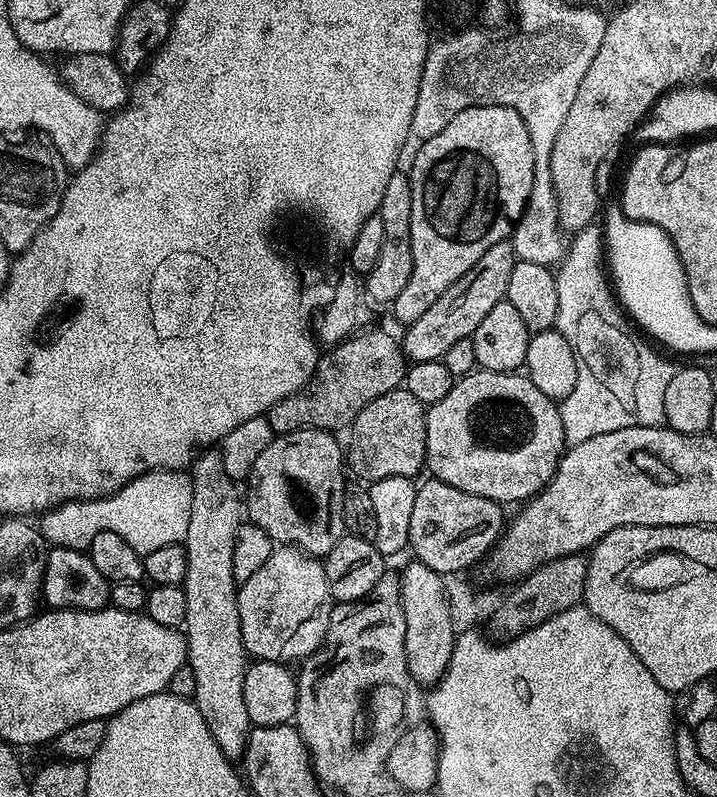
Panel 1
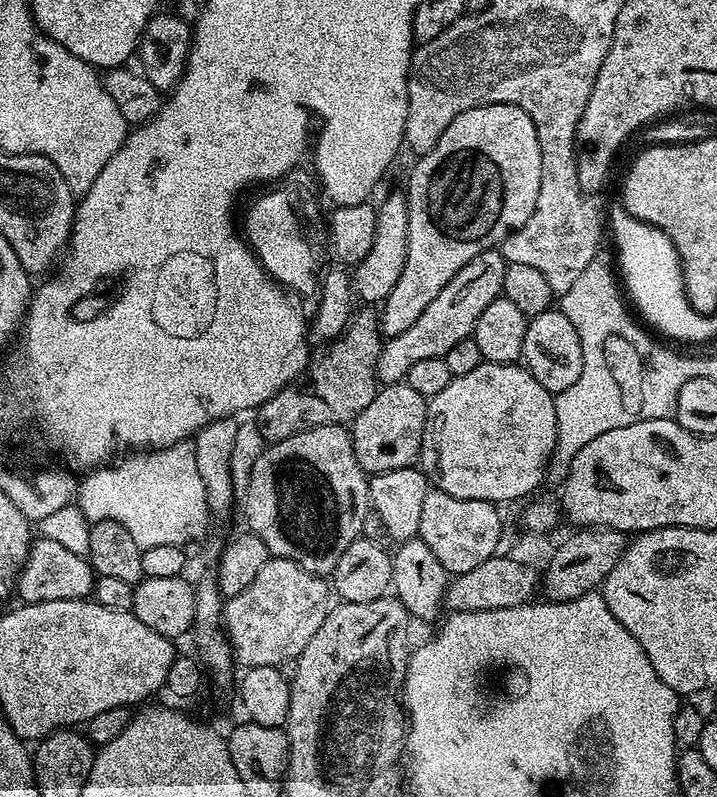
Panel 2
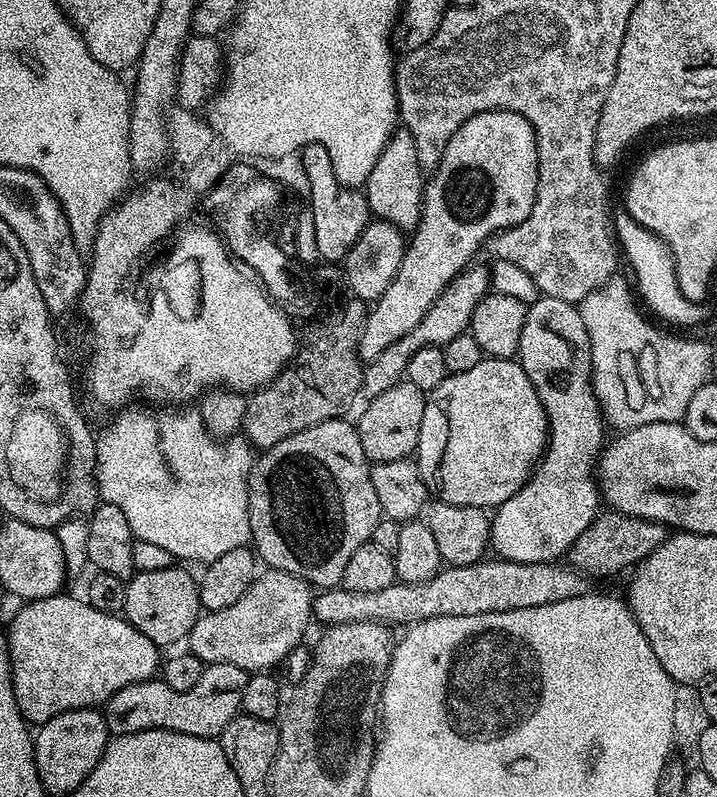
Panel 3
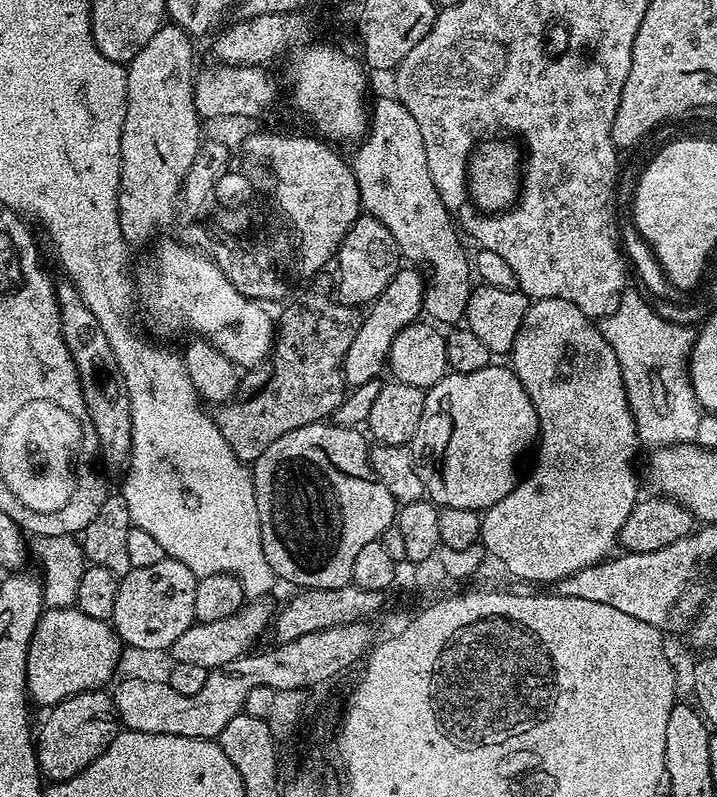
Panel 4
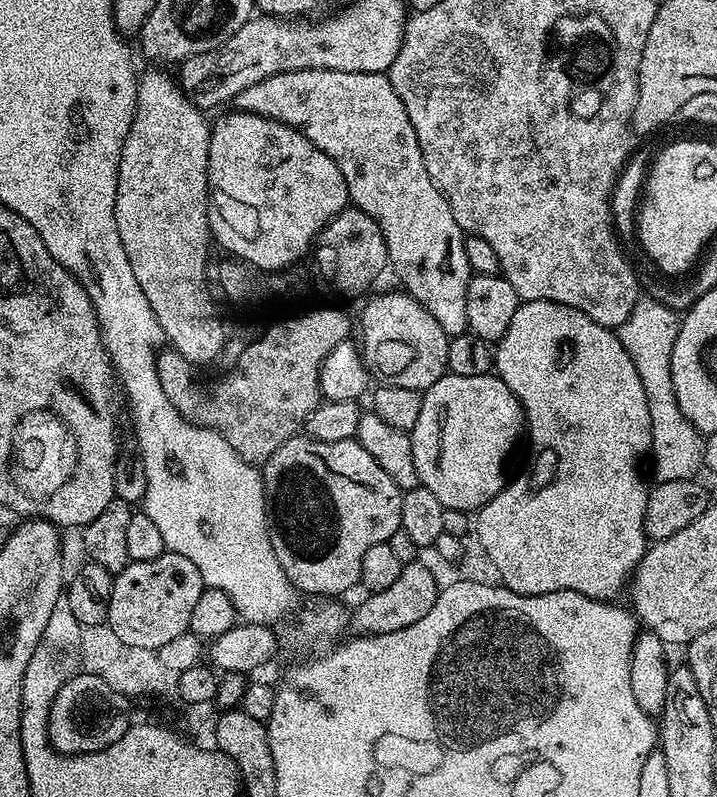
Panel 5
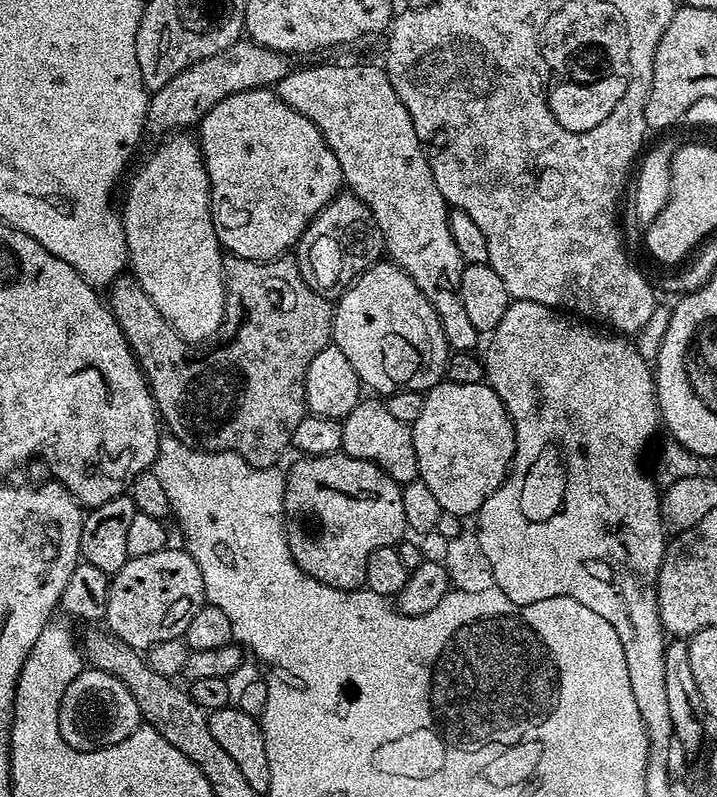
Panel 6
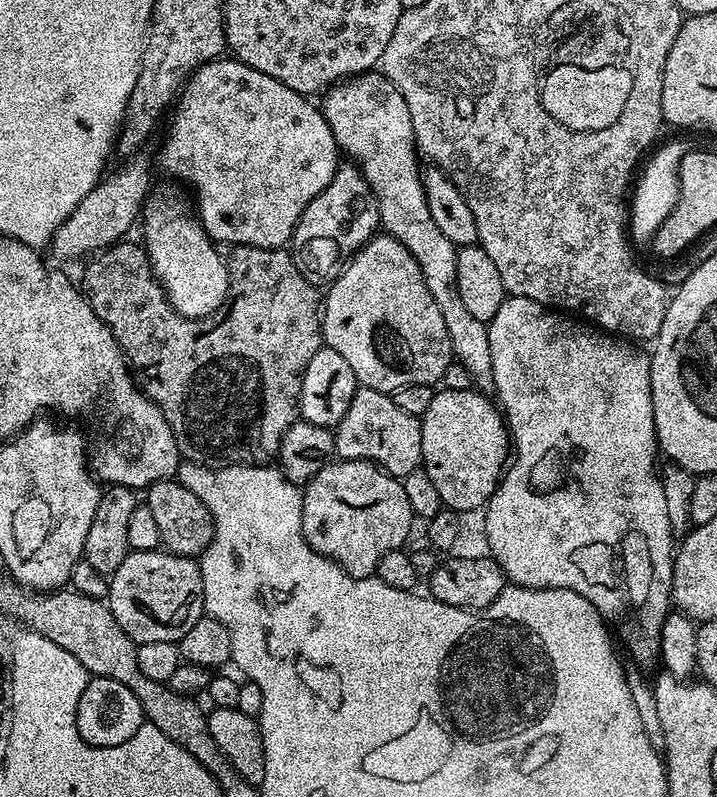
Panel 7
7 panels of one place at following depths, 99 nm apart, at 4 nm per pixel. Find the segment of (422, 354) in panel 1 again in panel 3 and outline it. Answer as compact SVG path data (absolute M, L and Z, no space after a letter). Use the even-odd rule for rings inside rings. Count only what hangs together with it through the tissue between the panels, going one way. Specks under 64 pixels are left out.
M476 262L465 268L444 287L444 292L430 306L430 310L422 318L422 322L418 322L418 326L414 326L414 330L410 330L410 334L406 334L406 338L398 338L398 342L386 346L386 350L382 350L382 354L378 354L378 358L364 364L362 392L365 397L371 398L382 394L382 390L390 390L390 386L399 384L401 380L405 379L408 371L408 359L418 350L423 348L441 349L446 342L458 338L458 334L469 331L472 315L478 302L482 302L482 298L490 291L489 265L480 263Z

